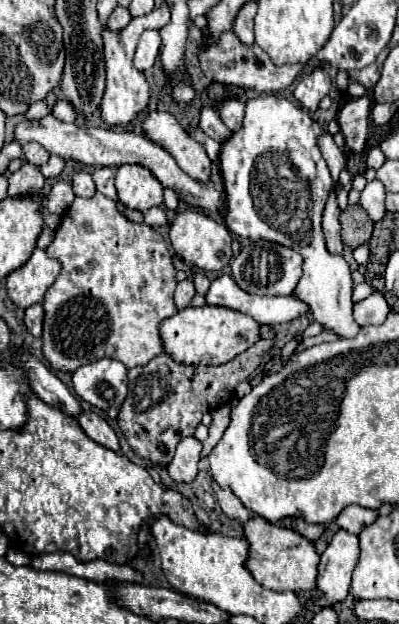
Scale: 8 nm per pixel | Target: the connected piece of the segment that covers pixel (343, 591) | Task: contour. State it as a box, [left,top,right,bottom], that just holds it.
[319,531,359,605]

